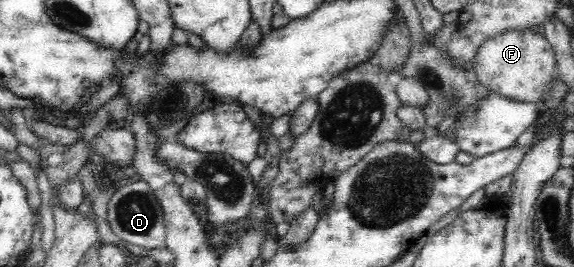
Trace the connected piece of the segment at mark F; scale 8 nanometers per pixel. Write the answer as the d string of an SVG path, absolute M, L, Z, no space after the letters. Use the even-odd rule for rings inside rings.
M510 29L495 37L485 39L473 61L474 71L482 86L493 93L513 101L527 101L540 105L545 100L546 89L558 73L558 64L552 45L542 34L532 34L528 29Z

